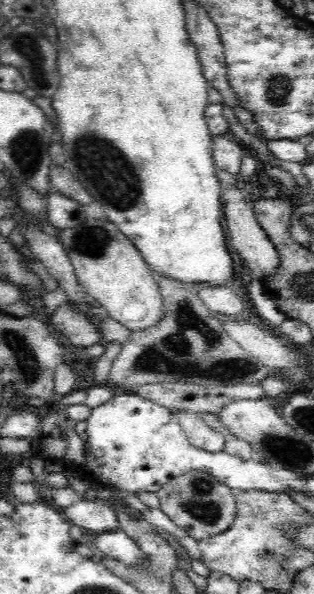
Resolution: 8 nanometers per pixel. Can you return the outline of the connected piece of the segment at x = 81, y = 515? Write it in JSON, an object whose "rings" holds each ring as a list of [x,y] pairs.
{"rings":[[[84,497],[81,501],[79,498],[73,505],[61,512],[66,514],[71,525],[86,529],[94,535],[113,532],[120,528],[115,511],[110,509],[107,503],[102,504],[101,501],[85,501]]]}

